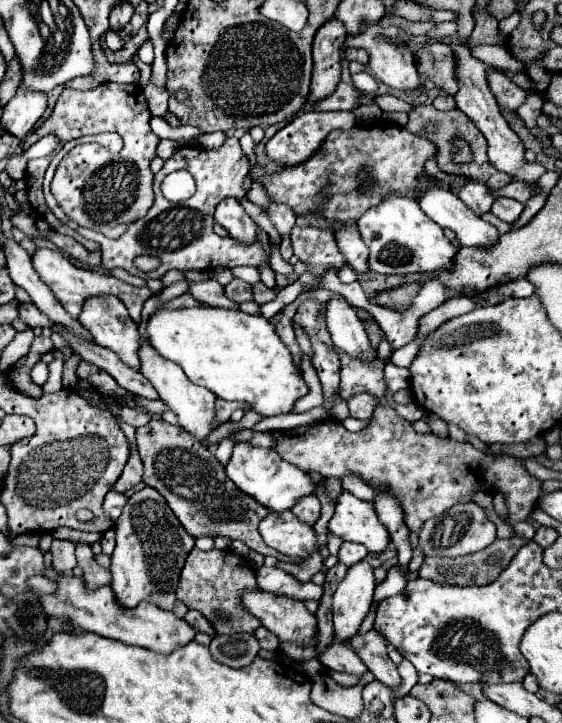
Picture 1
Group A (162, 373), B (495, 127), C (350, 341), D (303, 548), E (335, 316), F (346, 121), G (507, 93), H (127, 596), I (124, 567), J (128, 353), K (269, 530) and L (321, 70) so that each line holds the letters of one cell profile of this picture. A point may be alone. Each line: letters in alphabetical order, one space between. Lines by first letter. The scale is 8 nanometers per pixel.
A
B
C E
D K
F
G
H I
J
L

